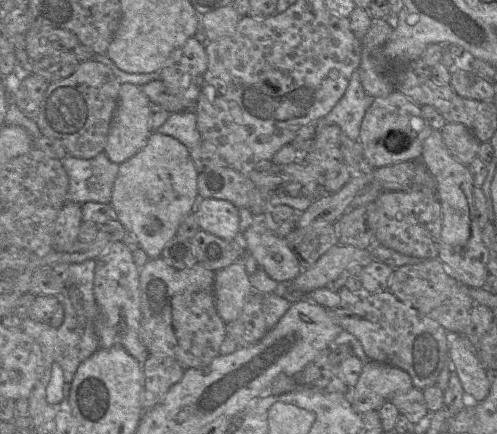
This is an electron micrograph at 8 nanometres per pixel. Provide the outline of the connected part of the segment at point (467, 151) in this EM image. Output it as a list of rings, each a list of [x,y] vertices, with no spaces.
[[[446,122],[440,133],[447,150],[459,162],[467,165],[478,157],[480,142],[463,124]]]

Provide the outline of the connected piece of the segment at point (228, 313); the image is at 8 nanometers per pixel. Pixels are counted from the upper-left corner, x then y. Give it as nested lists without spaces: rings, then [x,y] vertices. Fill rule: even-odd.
[[[243,262],[215,272],[215,305],[225,324],[238,318],[251,292],[250,278]]]

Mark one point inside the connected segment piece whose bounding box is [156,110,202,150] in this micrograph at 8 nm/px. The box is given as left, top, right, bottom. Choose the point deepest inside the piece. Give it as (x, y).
(182, 125)

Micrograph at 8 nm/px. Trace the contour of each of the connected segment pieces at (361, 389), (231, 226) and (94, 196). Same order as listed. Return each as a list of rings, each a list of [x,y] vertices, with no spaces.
[[[370,360],[364,363],[357,384],[350,388],[349,400],[354,410],[363,415],[412,387],[412,379],[403,369]]]
[[[199,199],[194,210],[200,230],[227,241],[240,237],[239,209],[223,199]]]
[[[104,152],[91,159],[67,156],[60,161],[69,179],[67,202],[75,202],[78,204],[85,202],[110,203],[120,164],[110,161]]]

